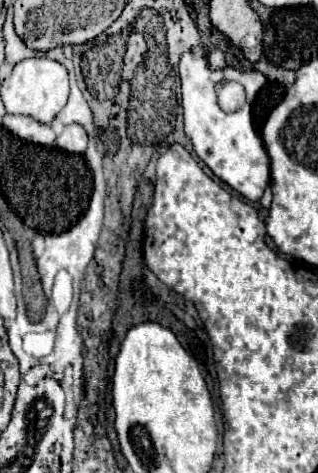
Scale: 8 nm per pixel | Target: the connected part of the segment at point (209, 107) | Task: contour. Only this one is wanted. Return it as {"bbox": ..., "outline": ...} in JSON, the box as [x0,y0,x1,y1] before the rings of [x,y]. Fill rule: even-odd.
{"bbox":[179,50,269,202],"outline":[[[199,50],[197,54],[185,52],[179,62],[179,72],[181,72],[181,92],[183,92],[181,106],[185,118],[185,134],[193,142],[197,156],[225,184],[229,184],[249,202],[257,202],[269,184],[269,156],[263,148],[259,134],[253,128],[251,100],[255,100],[257,92],[265,86],[267,82],[265,76],[261,72],[241,72],[231,66],[223,70],[211,70],[207,66],[205,50]],[[225,80],[235,80],[245,88],[247,100],[241,110],[223,112],[221,106],[217,104],[217,86]]]}

